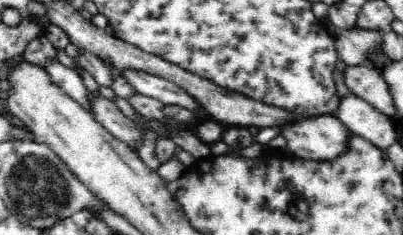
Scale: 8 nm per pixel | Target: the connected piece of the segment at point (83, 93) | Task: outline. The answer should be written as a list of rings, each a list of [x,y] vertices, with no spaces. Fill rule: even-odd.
[[[59,60],[48,61],[44,67],[50,75],[50,80],[61,88],[63,93],[72,97],[77,103],[81,104],[89,113],[93,115],[93,108],[91,102],[87,98],[87,88],[83,85],[83,80],[79,73],[73,68],[68,68],[61,64]]]

